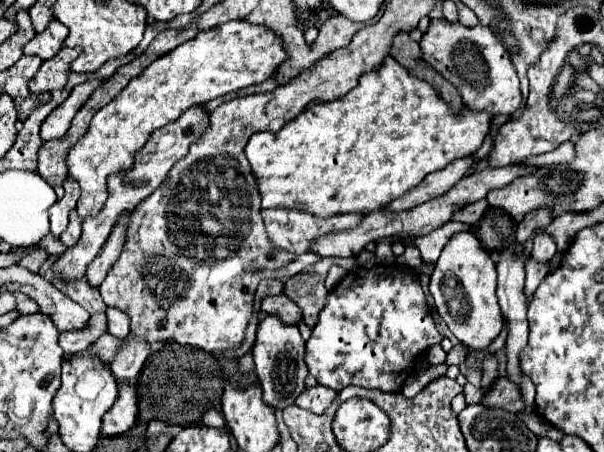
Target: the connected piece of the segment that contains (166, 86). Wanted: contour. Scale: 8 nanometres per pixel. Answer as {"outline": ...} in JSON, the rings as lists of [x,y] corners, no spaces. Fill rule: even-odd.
{"outline":[[[230,21],[200,31],[192,41],[158,57],[144,73],[134,77],[118,97],[96,111],[88,133],[70,149],[66,157],[68,177],[82,189],[82,205],[76,207],[78,215],[82,219],[100,215],[108,199],[108,175],[132,171],[136,153],[156,129],[174,123],[192,105],[266,81],[276,73],[284,57],[282,39],[266,27],[248,21]]]}

